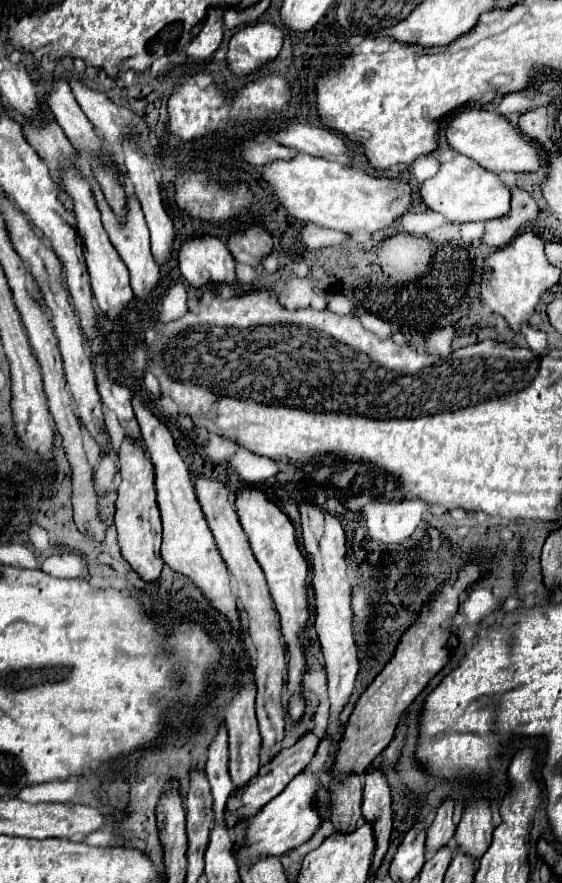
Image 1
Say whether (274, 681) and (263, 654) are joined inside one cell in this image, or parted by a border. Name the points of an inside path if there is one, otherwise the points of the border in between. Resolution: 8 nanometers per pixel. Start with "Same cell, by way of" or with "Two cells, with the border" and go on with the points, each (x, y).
Same cell, by way of (264, 661)

